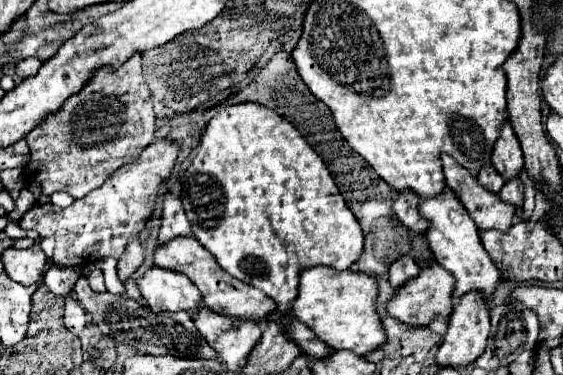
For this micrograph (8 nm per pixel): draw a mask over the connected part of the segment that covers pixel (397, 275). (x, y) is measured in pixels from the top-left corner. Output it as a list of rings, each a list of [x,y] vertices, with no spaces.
[[[403,256],[389,268],[389,284],[391,284],[391,288],[397,290],[405,282],[409,282],[409,278],[417,278],[419,272],[421,272],[421,268],[415,264],[415,260],[411,256]]]

